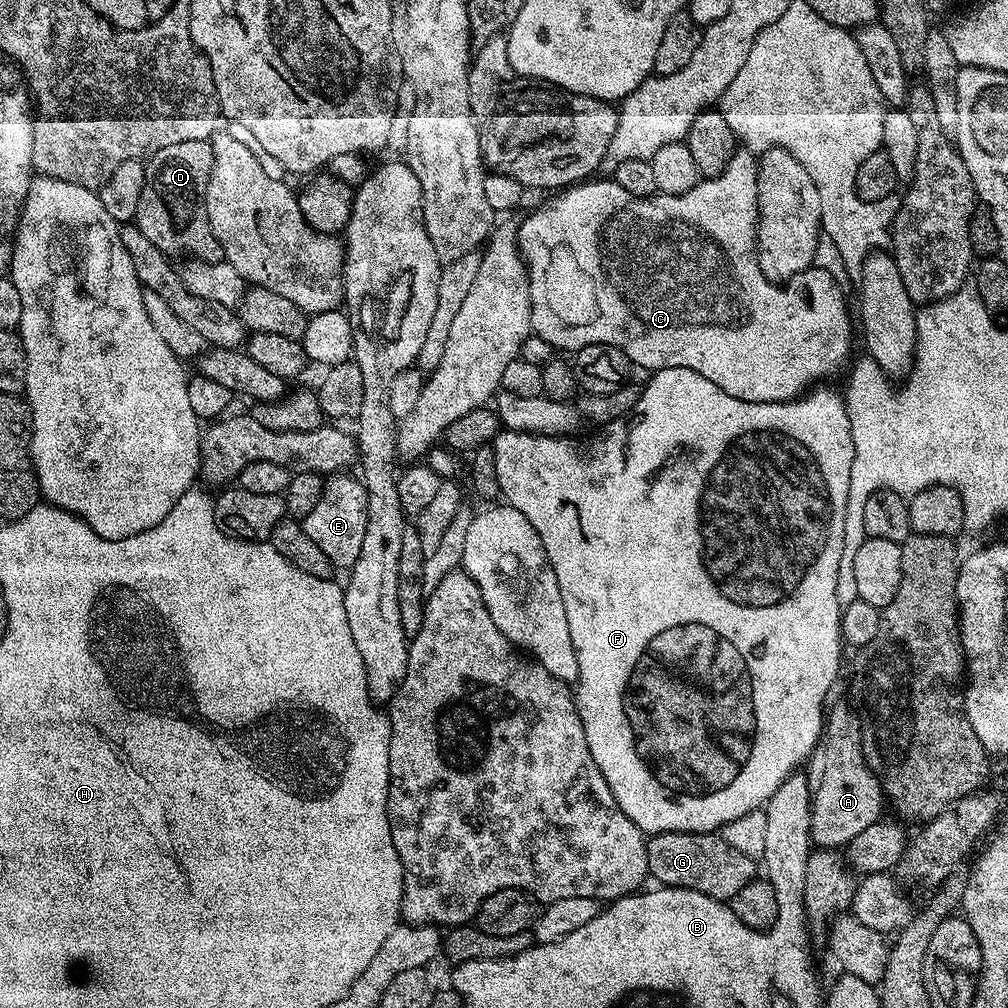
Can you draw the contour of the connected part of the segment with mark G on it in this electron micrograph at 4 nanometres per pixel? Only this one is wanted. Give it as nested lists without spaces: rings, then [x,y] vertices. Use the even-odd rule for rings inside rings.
[[[657,832],[647,837],[648,874],[657,885],[666,888],[689,888],[721,902],[730,902],[746,882],[757,879],[757,861],[741,854],[724,841],[723,835],[711,832]]]

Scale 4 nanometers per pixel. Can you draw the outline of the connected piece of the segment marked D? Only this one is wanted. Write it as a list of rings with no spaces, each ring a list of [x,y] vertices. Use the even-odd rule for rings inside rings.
[[[209,141],[178,142],[178,146],[166,146],[166,150],[158,150],[146,160],[146,186],[142,186],[142,199],[138,201],[138,214],[135,224],[140,227],[142,234],[158,246],[165,256],[177,258],[185,252],[185,257],[193,260],[204,260],[208,264],[219,264],[224,260],[224,251],[210,230],[210,222],[204,205],[206,186],[210,182],[210,174],[214,166],[214,154]]]

